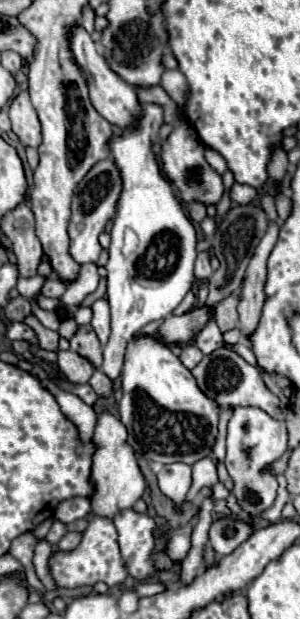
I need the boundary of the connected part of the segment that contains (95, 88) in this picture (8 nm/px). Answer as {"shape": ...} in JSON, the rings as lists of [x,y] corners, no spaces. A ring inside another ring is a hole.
{"shape":[[[72,26],[70,28],[70,50],[72,50],[72,56],[74,56],[76,64],[86,74],[86,80],[88,80],[88,86],[90,86],[90,102],[92,102],[92,106],[110,124],[116,124],[120,128],[132,126],[136,122],[136,118],[140,116],[140,110],[142,110],[140,104],[138,104],[136,92],[134,92],[134,88],[128,82],[122,82],[122,78],[118,78],[118,74],[114,74],[114,70],[110,70],[106,60],[96,52],[90,34],[82,26]]]}

